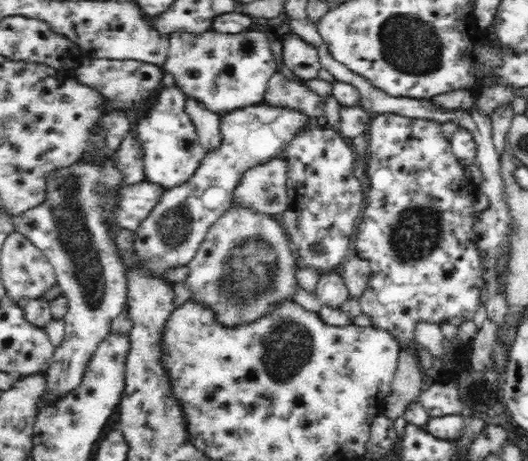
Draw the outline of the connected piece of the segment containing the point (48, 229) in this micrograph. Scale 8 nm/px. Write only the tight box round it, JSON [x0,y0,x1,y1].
[16,158,126,397]

